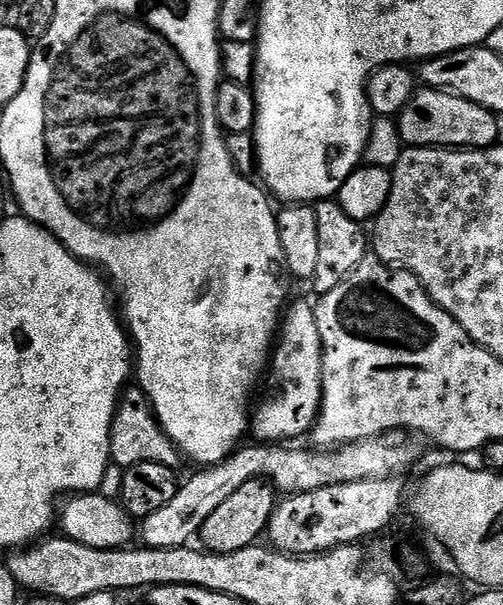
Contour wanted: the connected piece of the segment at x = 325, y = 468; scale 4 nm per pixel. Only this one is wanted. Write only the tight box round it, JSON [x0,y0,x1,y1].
[137,432,419,550]

